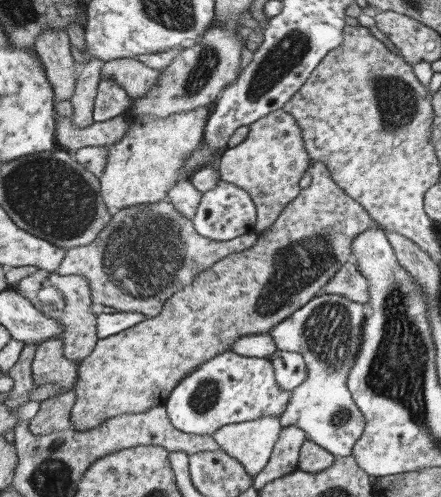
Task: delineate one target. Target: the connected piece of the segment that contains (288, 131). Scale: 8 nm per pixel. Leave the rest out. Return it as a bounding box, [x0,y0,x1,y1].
[218,108,310,232]

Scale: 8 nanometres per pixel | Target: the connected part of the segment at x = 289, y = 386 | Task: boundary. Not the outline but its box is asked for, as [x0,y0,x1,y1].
[268,349,307,391]

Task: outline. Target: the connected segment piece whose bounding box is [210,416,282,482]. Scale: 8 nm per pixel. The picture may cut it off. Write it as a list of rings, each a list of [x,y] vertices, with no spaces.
[[[261,417],[257,420],[225,424],[213,432],[210,438],[218,445],[218,449],[230,458],[234,458],[243,466],[251,481],[261,472],[268,462],[271,450],[281,432],[279,417]]]

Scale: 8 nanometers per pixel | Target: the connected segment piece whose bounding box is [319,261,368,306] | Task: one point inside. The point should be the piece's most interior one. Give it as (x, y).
(347, 281)

